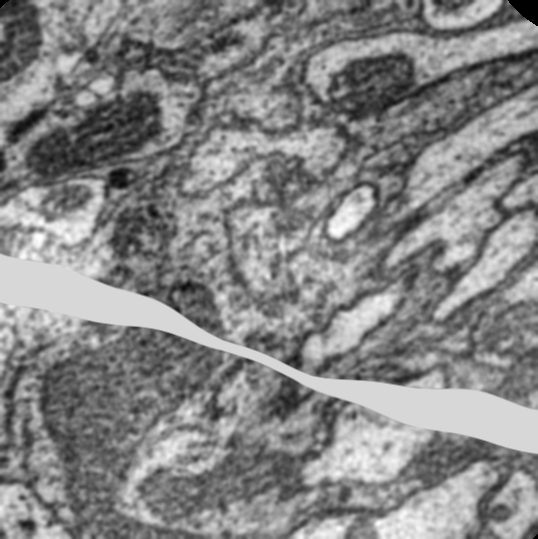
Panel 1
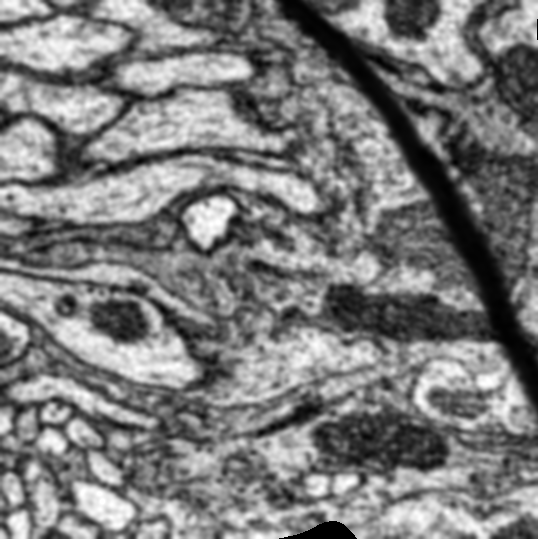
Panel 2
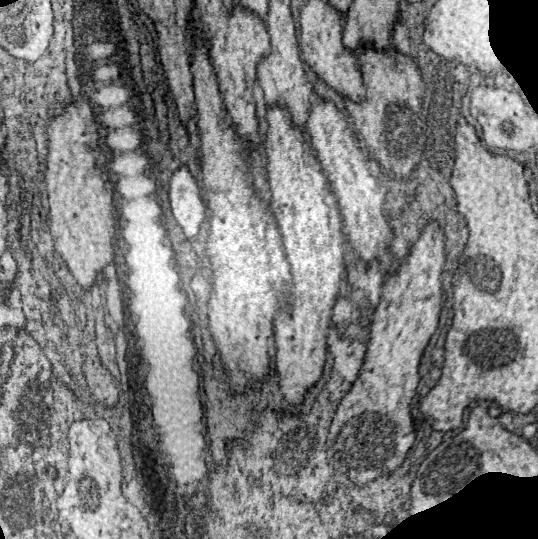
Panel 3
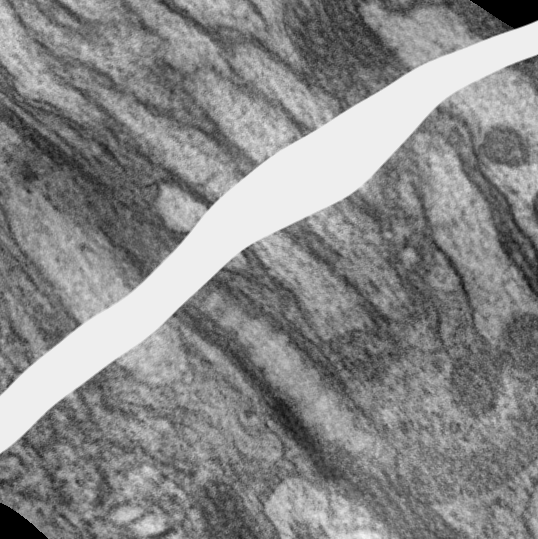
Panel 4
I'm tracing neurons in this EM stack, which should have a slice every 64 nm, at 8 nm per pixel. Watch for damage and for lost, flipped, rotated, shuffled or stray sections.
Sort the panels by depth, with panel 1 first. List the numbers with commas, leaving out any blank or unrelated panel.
1, 2, 4, 3

